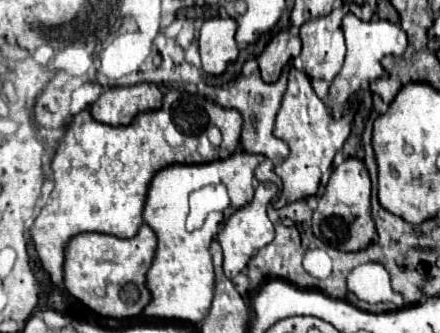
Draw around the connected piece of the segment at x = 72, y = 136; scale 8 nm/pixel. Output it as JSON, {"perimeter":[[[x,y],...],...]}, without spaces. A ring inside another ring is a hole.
{"perimeter":[[[171,87],[163,97],[161,109],[139,113],[133,119],[133,123],[127,127],[111,127],[111,125],[99,123],[89,115],[89,111],[77,113],[71,123],[73,125],[65,129],[65,135],[59,141],[59,147],[51,161],[51,169],[55,175],[53,191],[31,229],[31,239],[35,243],[41,265],[49,273],[51,283],[55,287],[63,287],[63,257],[65,257],[63,249],[65,249],[65,243],[73,235],[97,231],[97,233],[107,233],[107,235],[115,235],[121,239],[133,237],[143,225],[141,213],[143,213],[147,187],[153,175],[167,165],[199,165],[199,163],[211,163],[211,161],[229,157],[239,147],[243,119],[241,119],[241,113],[235,109],[219,107],[205,97]],[[209,127],[217,127],[221,131],[223,139],[219,147],[213,147],[211,141],[207,139]]]}

